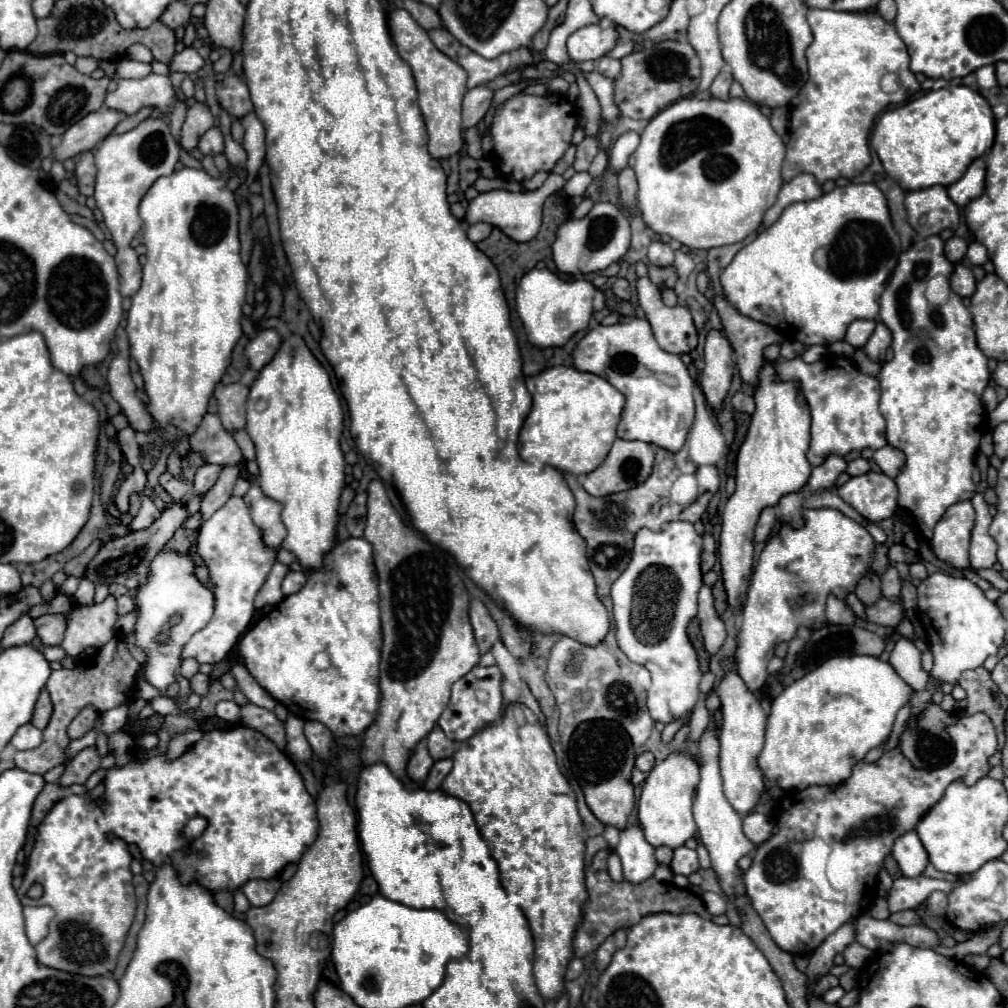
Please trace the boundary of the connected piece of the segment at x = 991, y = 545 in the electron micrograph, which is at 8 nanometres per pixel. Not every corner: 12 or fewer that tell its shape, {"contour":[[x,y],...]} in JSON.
{"contour":[[984,497],[972,499],[976,523],[970,537],[970,567],[996,563],[996,541],[988,533],[992,515]]}

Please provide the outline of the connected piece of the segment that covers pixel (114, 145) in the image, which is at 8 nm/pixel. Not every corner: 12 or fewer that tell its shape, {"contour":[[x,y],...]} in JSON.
{"contour":[[160,119],[96,147],[96,207],[116,245],[120,293],[140,289],[138,205],[174,171]]}

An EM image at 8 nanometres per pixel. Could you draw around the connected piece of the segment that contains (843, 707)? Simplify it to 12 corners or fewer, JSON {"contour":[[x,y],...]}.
{"contour":[[830,657],[774,701],[762,773],[838,785],[914,689]]}

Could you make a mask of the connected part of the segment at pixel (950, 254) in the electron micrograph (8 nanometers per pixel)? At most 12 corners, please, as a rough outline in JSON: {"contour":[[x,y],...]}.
{"contour":[[962,237],[946,241],[946,257],[960,263],[968,251],[968,243]]}

